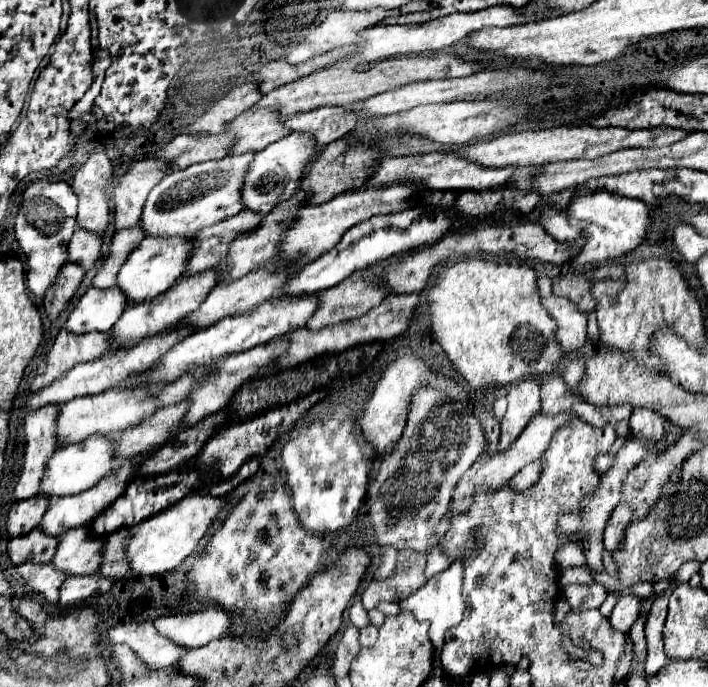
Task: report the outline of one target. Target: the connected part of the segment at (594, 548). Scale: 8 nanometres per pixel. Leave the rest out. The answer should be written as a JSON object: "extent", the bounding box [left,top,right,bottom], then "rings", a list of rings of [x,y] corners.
{"extent":[557,438,655,570],"rings":[[[631,438],[625,442],[625,446],[617,452],[615,460],[613,460],[613,466],[601,476],[601,484],[597,486],[597,492],[593,492],[593,496],[589,496],[589,500],[583,500],[579,510],[573,510],[573,512],[561,512],[559,520],[557,520],[557,536],[569,536],[573,538],[575,542],[581,542],[583,544],[583,552],[585,552],[585,560],[587,560],[587,568],[591,570],[601,570],[603,568],[603,562],[601,562],[601,554],[603,554],[603,528],[615,508],[615,502],[617,498],[621,498],[621,486],[623,486],[623,480],[627,478],[629,470],[633,470],[633,466],[641,460],[641,450],[643,454],[649,454],[655,450],[655,446],[649,446],[649,444],[643,444],[641,440],[637,438]]]}

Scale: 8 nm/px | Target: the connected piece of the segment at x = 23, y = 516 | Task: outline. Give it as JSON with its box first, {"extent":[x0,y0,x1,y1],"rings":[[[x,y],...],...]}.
{"extent":[7,496,49,538],"rings":[[[33,496],[29,500],[19,500],[7,518],[7,532],[11,538],[29,534],[33,528],[39,526],[41,516],[45,514],[45,508],[49,508],[47,496]]]}

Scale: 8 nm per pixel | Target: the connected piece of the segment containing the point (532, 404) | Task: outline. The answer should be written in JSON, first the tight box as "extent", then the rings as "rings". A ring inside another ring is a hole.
{"extent":[499,380,541,450],"rings":[[[533,380],[513,384],[507,394],[507,400],[509,406],[501,424],[499,450],[507,450],[509,444],[513,444],[513,440],[517,440],[517,436],[525,430],[529,420],[541,412],[539,386]]]}

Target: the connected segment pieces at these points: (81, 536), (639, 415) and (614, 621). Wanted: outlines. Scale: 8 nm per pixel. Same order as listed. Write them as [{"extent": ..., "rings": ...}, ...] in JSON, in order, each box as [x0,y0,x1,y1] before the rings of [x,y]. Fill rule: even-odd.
[{"extent":[51,526,105,576],"rings":[[[89,526],[73,528],[61,536],[57,554],[51,564],[67,576],[95,574],[101,566],[101,544],[105,536],[91,536]]]},{"extent":[631,408,665,444],"rings":[[[637,408],[633,410],[633,416],[631,416],[631,432],[645,440],[645,442],[651,442],[651,444],[659,444],[665,436],[665,420],[655,414],[653,410],[647,410],[647,408]]]},{"extent":[609,594,641,634],"rings":[[[627,594],[627,596],[621,596],[619,602],[615,604],[615,610],[613,610],[609,622],[611,622],[613,630],[627,634],[631,630],[633,622],[639,618],[639,614],[641,614],[641,598]]]}]

